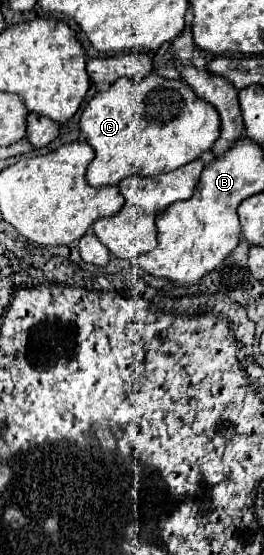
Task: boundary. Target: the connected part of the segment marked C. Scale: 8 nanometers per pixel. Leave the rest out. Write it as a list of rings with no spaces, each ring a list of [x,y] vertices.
[[[126,52],[110,58],[92,58],[88,60],[86,70],[92,82],[114,82],[110,90],[98,92],[88,102],[80,118],[82,134],[96,150],[96,158],[86,170],[90,186],[118,184],[132,174],[156,176],[176,170],[190,160],[200,158],[200,154],[210,150],[216,142],[220,134],[216,110],[178,78],[166,80],[158,74],[150,74],[154,66],[148,54]]]

